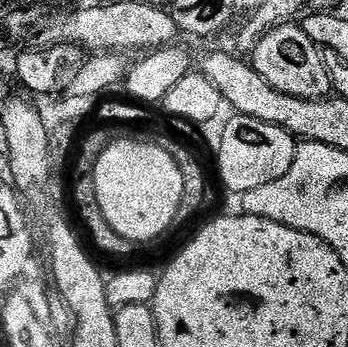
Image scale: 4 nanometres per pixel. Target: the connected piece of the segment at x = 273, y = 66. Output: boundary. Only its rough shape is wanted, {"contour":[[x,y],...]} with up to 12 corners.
{"contour":[[299,23],[270,30],[250,53],[282,94],[322,100],[332,79]]}

